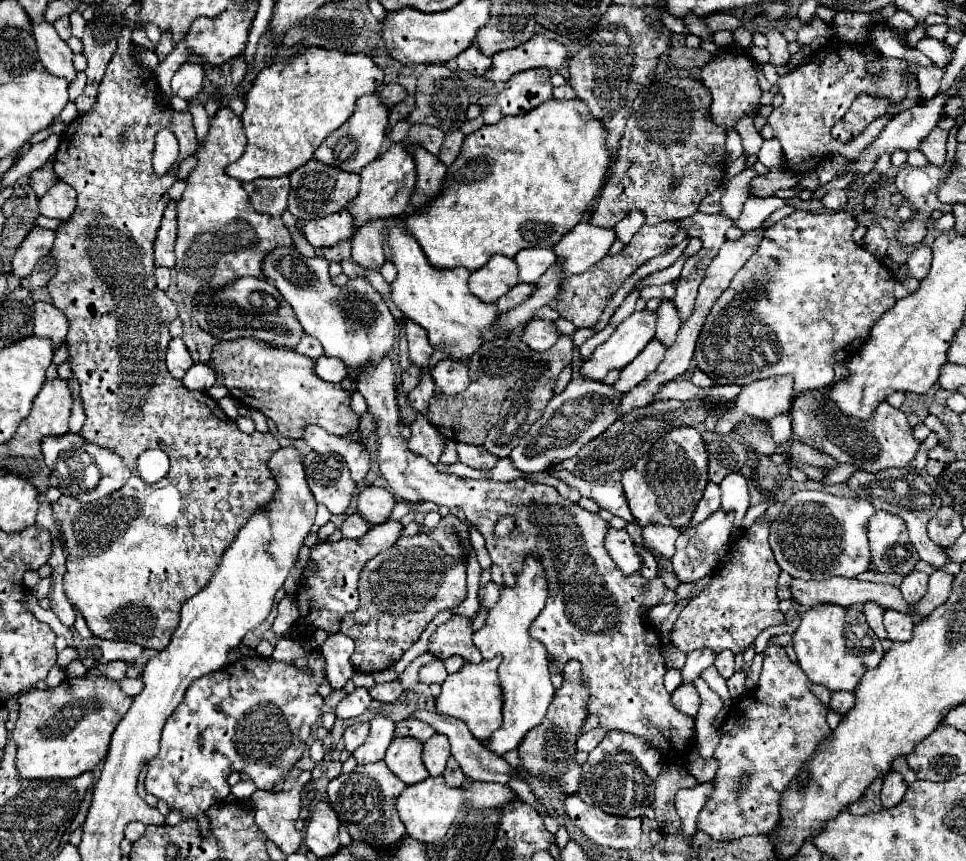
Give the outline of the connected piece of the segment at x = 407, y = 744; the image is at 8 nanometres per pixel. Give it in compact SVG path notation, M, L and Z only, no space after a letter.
M410 736L394 738L386 750L384 762L406 784L416 784L430 776L422 762L422 742Z

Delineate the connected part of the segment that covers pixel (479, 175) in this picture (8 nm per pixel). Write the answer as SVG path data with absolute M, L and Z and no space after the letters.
M550 98L522 116L504 116L498 124L482 126L466 136L460 156L448 168L440 196L406 220L408 232L420 242L430 264L436 268L464 266L472 272L482 268L492 254L512 258L520 250L534 246L534 242L556 244L562 234L586 220L588 204L600 196L612 162L604 122L590 116L586 102L580 98Z

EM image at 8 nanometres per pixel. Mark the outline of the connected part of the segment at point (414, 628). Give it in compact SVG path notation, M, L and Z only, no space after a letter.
M404 536L392 548L366 562L360 572L360 584L368 584L360 590L360 606L342 618L340 632L356 642L356 650L352 654L354 668L366 674L374 674L388 670L394 662L398 662L440 610L456 608L466 598L466 564L448 558L448 554L444 554L440 546L428 536Z

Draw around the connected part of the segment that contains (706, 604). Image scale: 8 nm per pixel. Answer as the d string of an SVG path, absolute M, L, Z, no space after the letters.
M758 518L740 540L730 544L730 550L720 560L712 582L680 612L674 622L672 644L682 652L698 648L712 648L714 652L732 650L734 654L744 652L756 636L768 628L784 622L784 614L778 608L776 582L780 566L768 544L770 524Z

